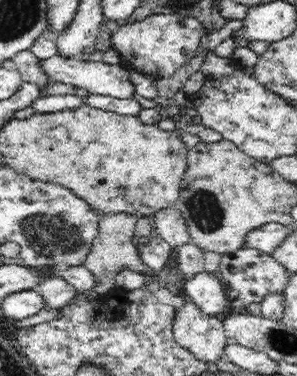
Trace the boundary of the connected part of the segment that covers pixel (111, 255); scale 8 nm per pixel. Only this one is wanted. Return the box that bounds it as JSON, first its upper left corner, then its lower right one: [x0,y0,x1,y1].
[83,213,147,295]

